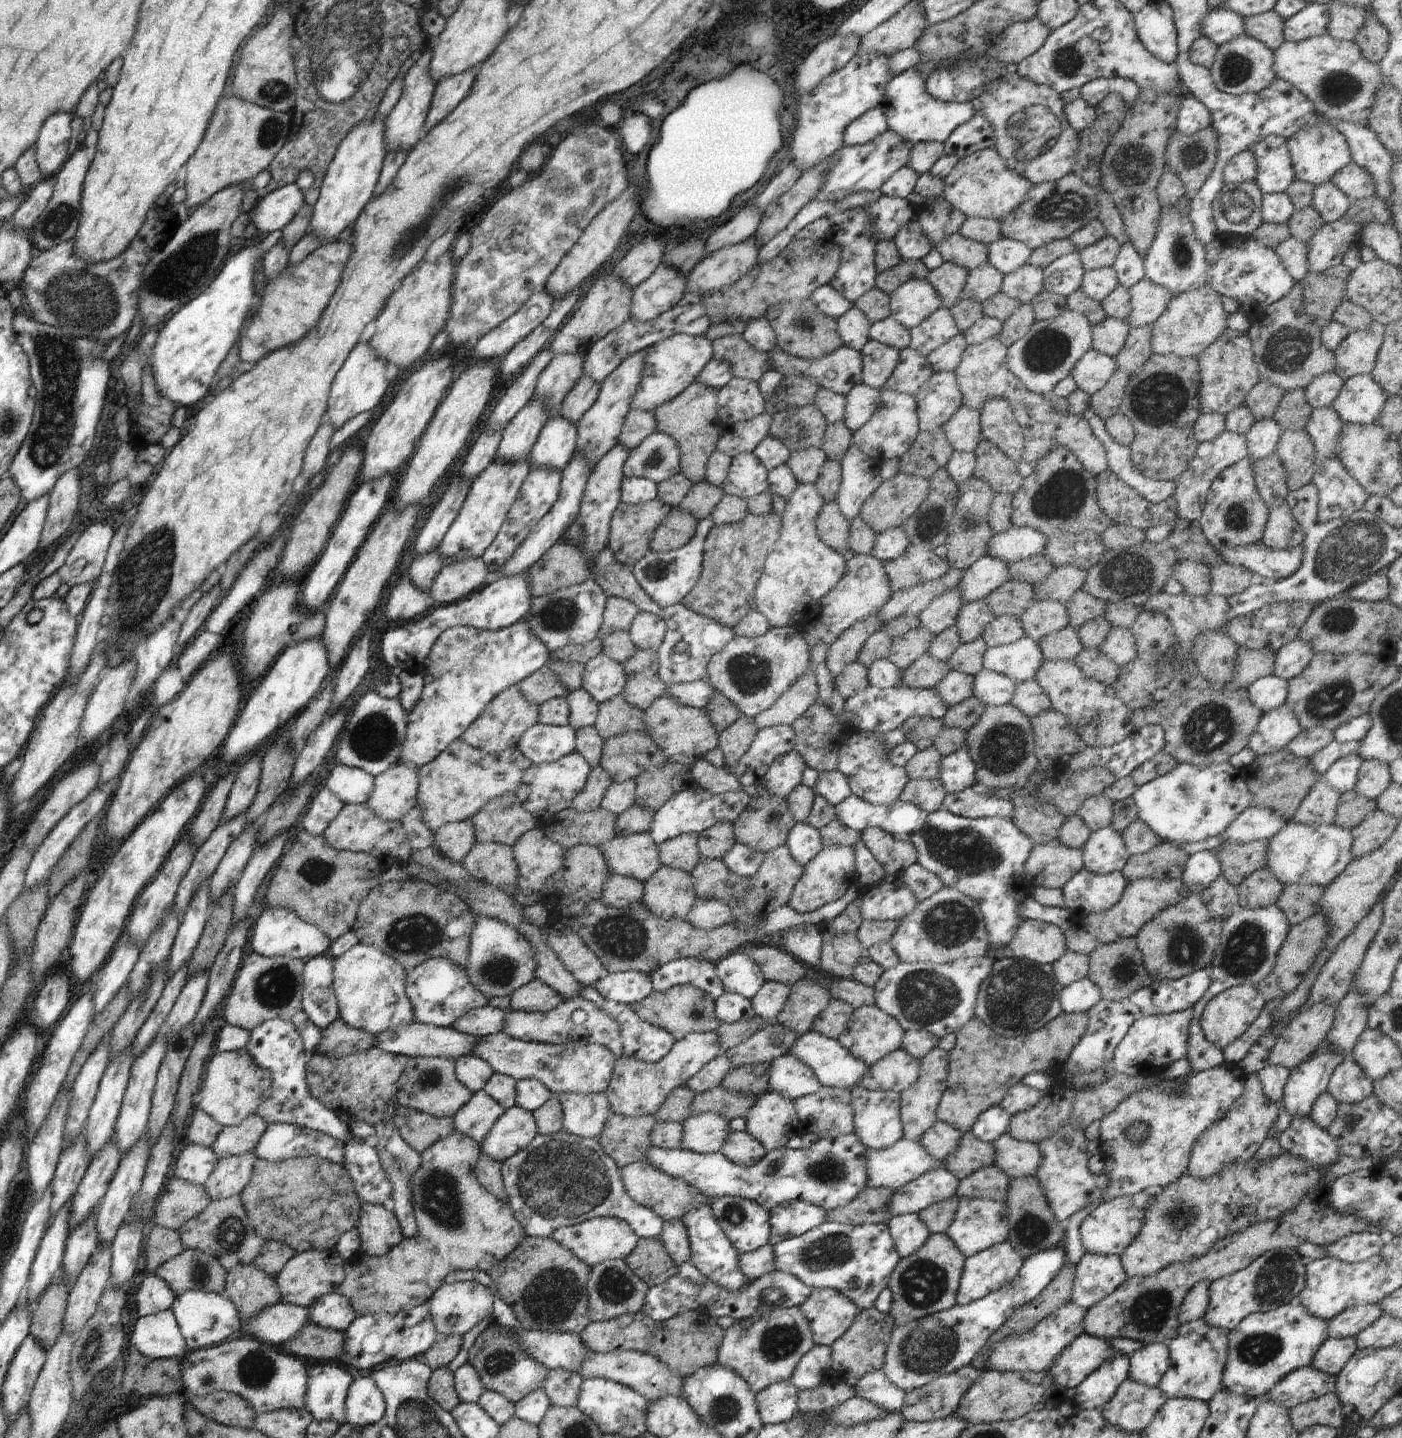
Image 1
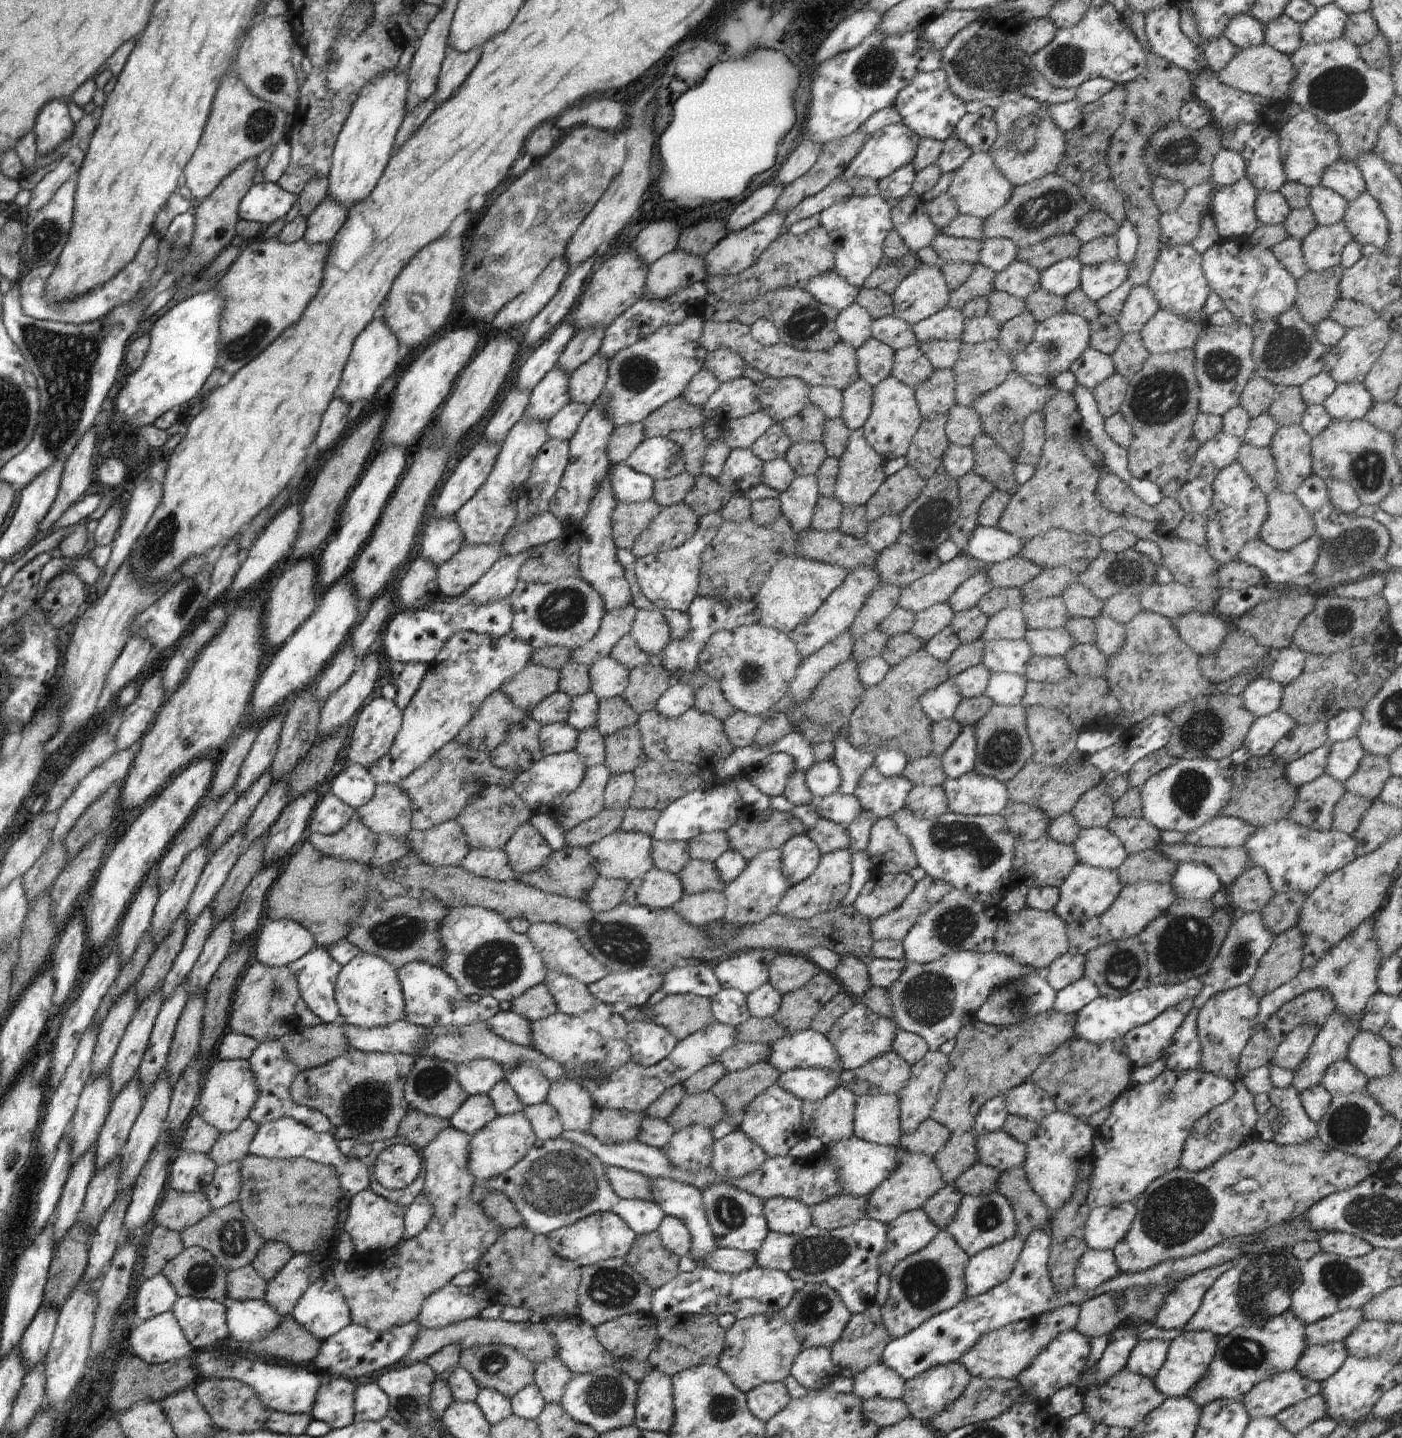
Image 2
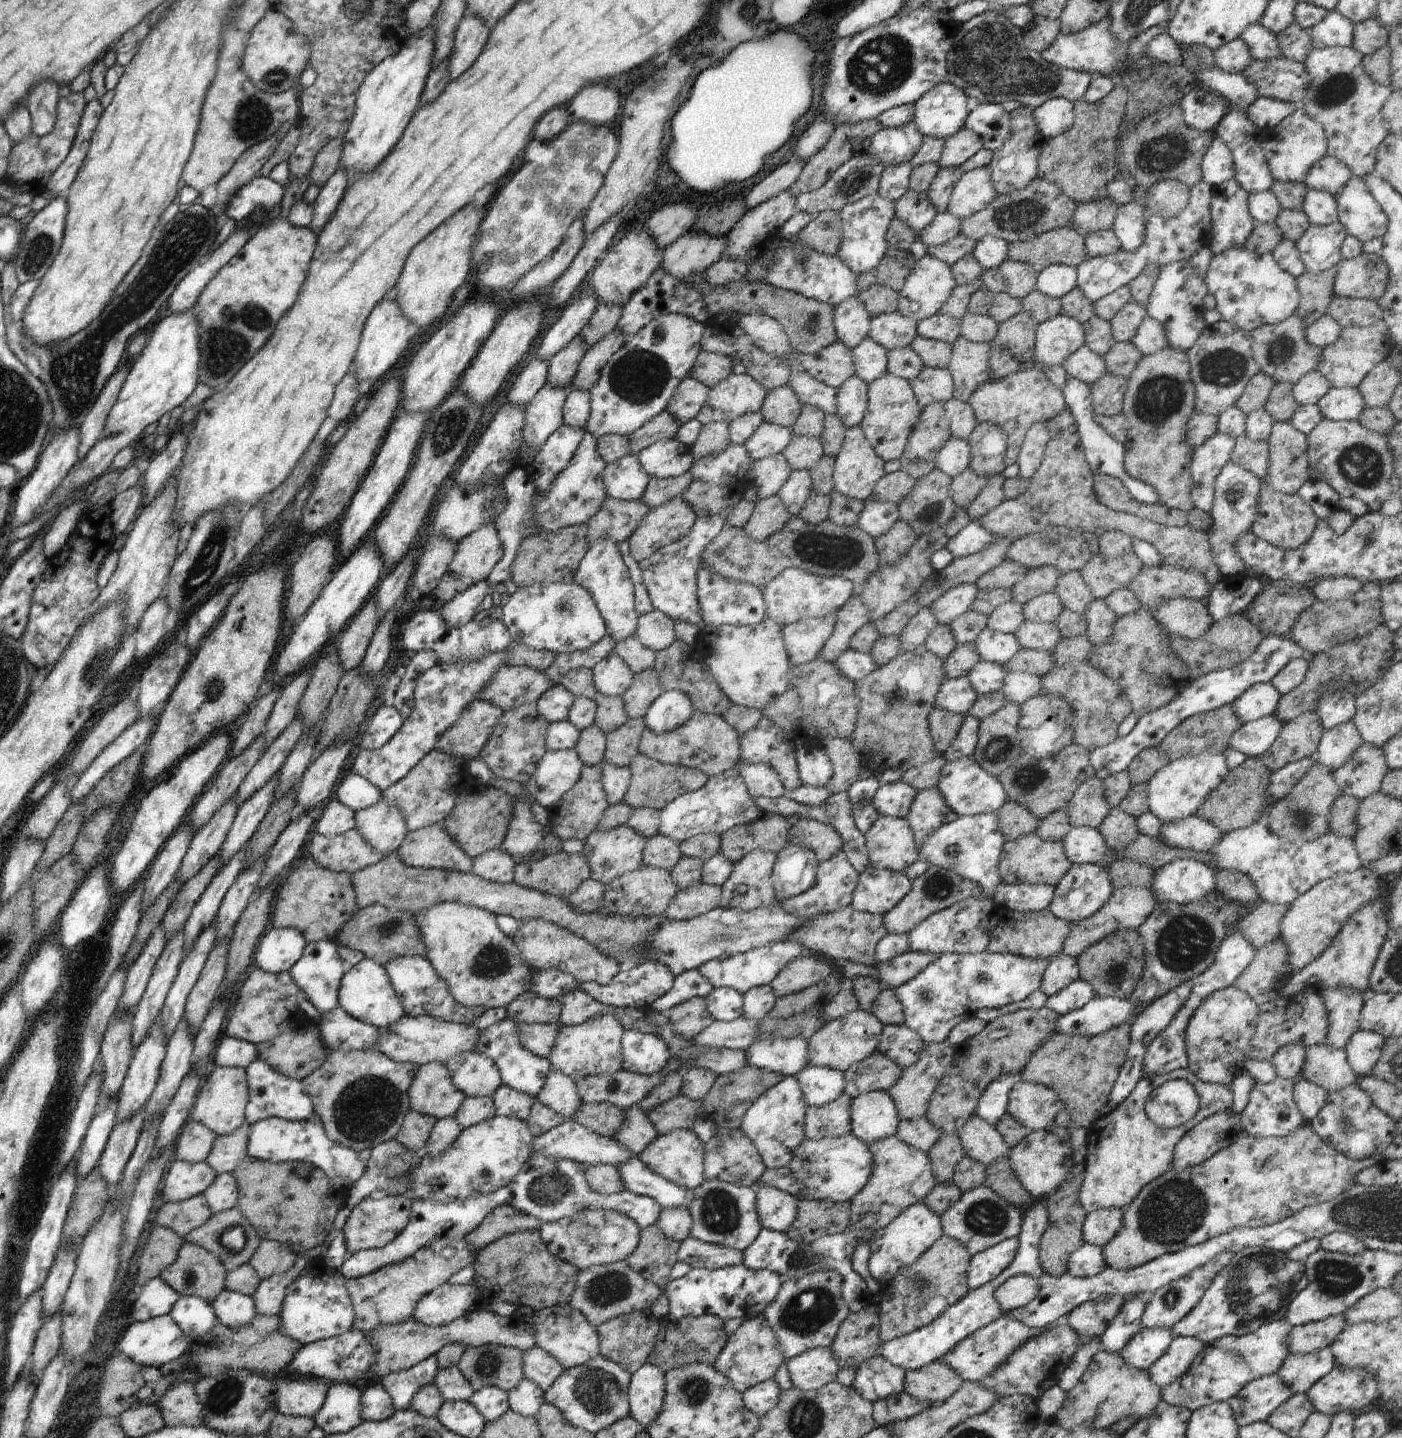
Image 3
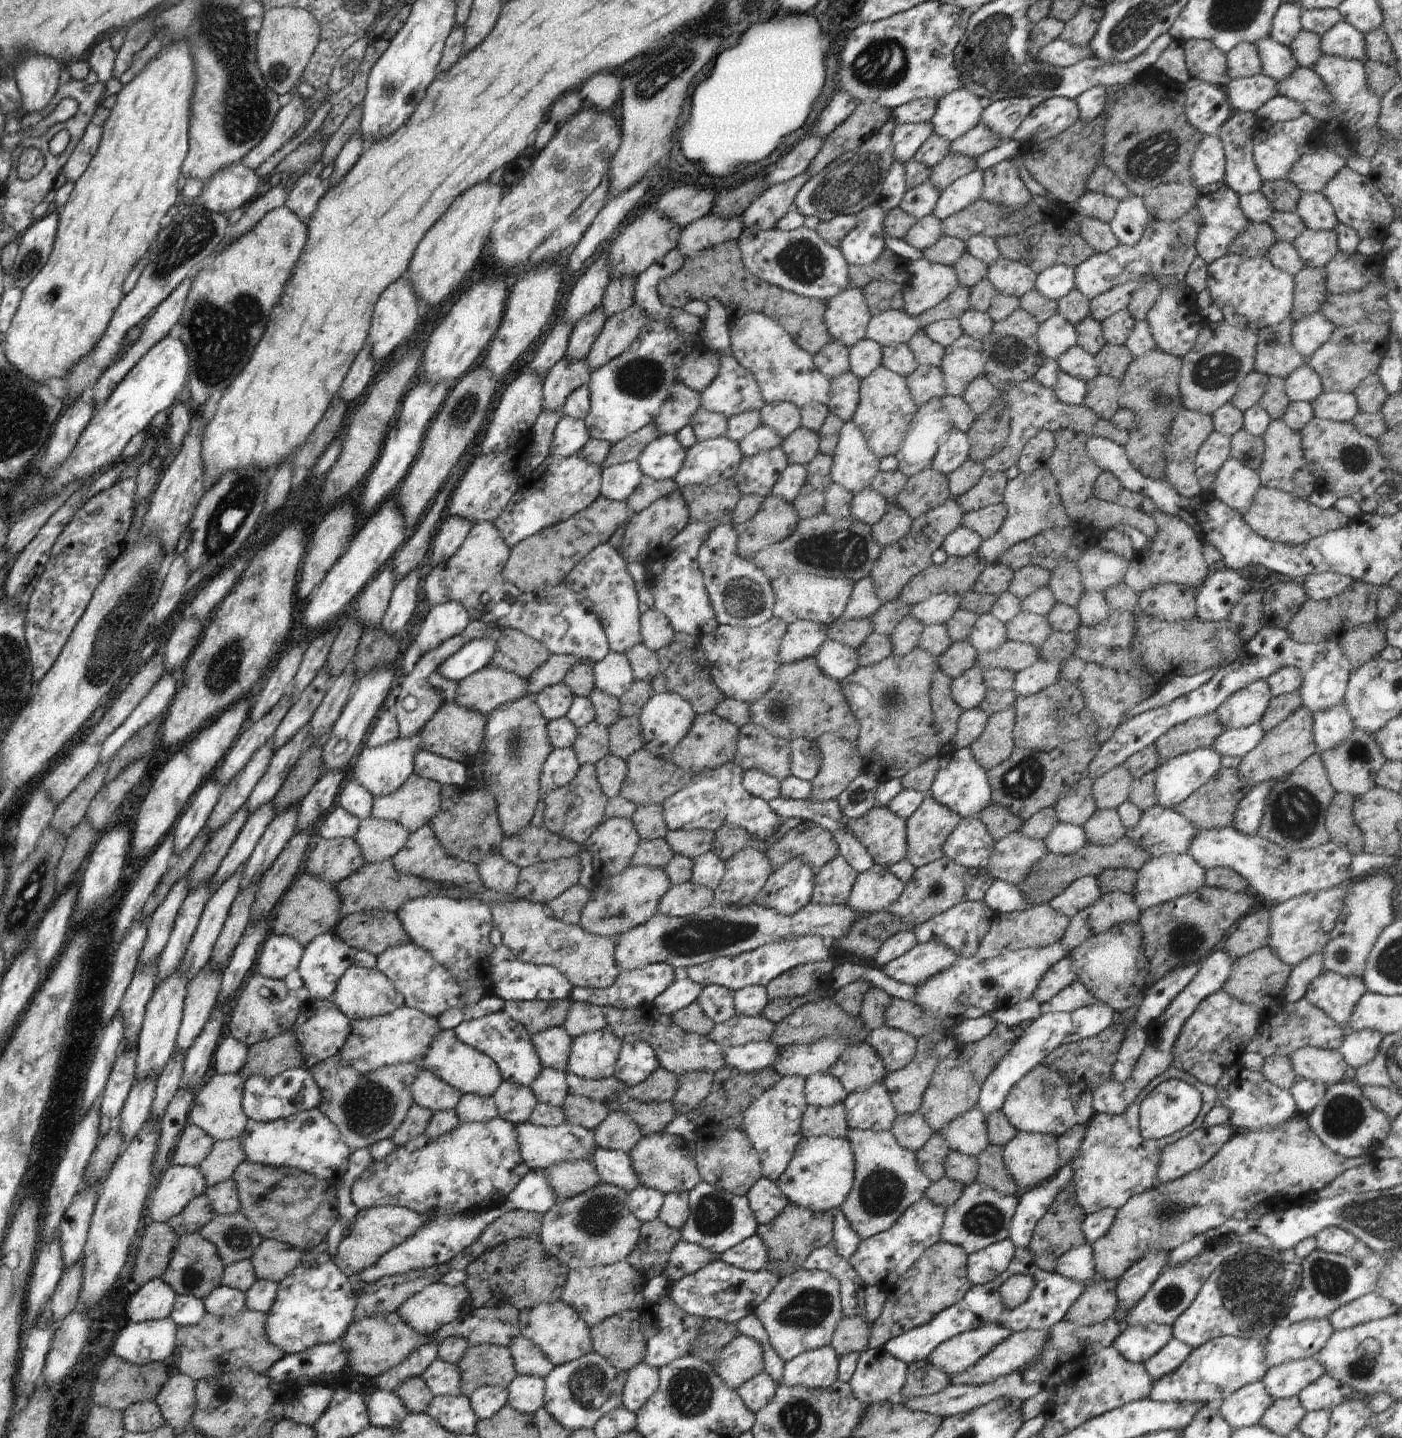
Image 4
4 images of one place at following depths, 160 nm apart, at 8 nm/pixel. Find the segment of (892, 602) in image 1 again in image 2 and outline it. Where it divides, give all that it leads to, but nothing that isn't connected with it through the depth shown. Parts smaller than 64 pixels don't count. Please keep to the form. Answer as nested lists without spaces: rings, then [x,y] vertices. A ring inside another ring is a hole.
[[[959,554],[951,561],[940,564],[934,572],[903,587],[897,604],[916,614],[936,603],[948,603],[952,593],[963,582],[987,568],[988,564],[984,561],[968,554]]]

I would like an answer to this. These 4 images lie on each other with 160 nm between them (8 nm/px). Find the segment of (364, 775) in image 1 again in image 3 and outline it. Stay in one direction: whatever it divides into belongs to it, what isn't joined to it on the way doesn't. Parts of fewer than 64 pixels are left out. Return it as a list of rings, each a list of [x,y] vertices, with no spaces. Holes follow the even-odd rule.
[[[352,771],[344,777],[340,786],[336,788],[336,798],[355,813],[378,804],[382,800],[381,796],[379,788]]]

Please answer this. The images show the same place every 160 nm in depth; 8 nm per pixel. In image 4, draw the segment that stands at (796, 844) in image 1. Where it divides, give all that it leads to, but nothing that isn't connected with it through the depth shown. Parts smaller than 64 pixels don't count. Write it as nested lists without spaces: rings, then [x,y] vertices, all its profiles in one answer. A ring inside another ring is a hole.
[[[795,857],[769,874],[751,904],[778,911],[781,915],[793,915],[811,901],[815,875],[816,871],[800,857]]]

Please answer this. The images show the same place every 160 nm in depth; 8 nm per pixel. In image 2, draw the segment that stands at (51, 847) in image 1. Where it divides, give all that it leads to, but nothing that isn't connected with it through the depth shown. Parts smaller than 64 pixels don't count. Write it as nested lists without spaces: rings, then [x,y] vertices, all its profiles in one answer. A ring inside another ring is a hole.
[[[132,748],[113,753],[108,760],[94,767],[74,789],[70,798],[59,808],[59,819],[56,821],[51,841],[62,841],[80,815],[94,802],[112,783],[124,780],[129,773],[135,756]]]

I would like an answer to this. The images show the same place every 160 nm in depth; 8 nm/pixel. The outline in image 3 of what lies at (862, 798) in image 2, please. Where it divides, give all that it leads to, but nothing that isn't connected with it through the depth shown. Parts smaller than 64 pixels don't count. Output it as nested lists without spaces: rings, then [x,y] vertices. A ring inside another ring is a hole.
[[[904,781],[886,783],[876,791],[874,808],[880,816],[906,818],[914,802],[917,790]]]

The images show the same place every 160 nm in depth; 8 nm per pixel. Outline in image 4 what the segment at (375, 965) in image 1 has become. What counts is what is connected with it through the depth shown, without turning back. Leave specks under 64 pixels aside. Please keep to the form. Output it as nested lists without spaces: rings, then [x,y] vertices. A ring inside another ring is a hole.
[[[356,965],[350,966],[342,975],[331,998],[350,1020],[387,1015],[405,1006],[403,996],[394,988],[391,979],[386,978],[377,968],[367,969]]]

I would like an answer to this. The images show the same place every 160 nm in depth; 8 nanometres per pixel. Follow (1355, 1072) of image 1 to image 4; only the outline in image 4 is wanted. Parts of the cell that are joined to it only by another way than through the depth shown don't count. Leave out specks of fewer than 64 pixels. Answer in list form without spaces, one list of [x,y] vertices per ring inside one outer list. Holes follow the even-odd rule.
[[[1302,1047],[1287,1056],[1298,1078],[1329,1087],[1349,1077],[1350,1066],[1339,1051]]]

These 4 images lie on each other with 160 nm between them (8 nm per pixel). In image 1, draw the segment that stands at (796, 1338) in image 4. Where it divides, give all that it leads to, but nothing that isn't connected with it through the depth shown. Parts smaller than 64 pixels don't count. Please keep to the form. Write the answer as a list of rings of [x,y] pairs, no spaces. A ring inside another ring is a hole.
[[[811,1287],[811,1293],[809,1297],[800,1305],[798,1308],[802,1311],[802,1314],[808,1320],[812,1334],[813,1334],[813,1342],[816,1345],[824,1345],[827,1347],[831,1347],[840,1336],[842,1336],[852,1323],[854,1322],[854,1317],[860,1311],[859,1308],[846,1296],[837,1290],[828,1288],[828,1287]]]

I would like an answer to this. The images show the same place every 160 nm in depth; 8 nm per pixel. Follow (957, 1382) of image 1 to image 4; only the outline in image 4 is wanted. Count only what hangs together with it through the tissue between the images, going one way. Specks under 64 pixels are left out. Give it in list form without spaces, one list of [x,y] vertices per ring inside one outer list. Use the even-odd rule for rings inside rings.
[[[928,1361],[907,1365],[905,1385],[900,1394],[906,1398],[927,1397],[949,1385],[949,1375],[934,1368]]]

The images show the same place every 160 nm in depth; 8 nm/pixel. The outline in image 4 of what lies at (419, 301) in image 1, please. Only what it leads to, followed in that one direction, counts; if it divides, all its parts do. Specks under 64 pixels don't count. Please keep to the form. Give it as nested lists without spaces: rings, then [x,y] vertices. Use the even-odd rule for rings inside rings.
[[[480,182],[458,196],[446,214],[442,214],[442,218],[426,232],[414,252],[407,278],[419,298],[426,300],[427,306],[434,306],[444,300],[460,284],[466,272],[474,268],[484,246],[489,242],[491,227],[496,222],[497,208],[502,197],[502,186]]]

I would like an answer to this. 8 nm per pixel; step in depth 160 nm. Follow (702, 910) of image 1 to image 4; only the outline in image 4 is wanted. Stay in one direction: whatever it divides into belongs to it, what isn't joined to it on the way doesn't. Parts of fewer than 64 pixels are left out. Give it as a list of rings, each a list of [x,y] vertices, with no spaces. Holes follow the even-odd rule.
[[[692,881],[672,885],[660,898],[657,912],[671,917],[687,917],[713,904],[714,893]]]

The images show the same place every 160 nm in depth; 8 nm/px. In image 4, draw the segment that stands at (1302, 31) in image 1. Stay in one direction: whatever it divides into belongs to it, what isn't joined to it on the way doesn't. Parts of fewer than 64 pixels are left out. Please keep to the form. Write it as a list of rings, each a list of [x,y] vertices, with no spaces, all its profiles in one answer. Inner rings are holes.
[[[1346,21],[1337,22],[1321,36],[1324,55],[1366,62],[1365,36]]]

